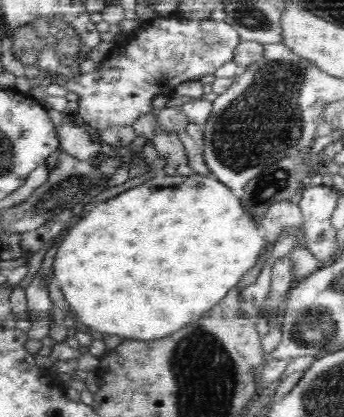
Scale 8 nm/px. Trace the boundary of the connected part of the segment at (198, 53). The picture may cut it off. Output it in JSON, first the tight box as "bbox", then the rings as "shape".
{"bbox":[67,17,240,131],"shape":[[[173,17],[156,19],[144,25],[144,30],[130,37],[126,50],[112,52],[100,63],[99,69],[89,74],[79,74],[67,82],[67,91],[79,95],[79,112],[88,127],[94,131],[108,126],[130,126],[140,116],[150,112],[152,98],[158,94],[170,95],[178,84],[187,81],[197,81],[201,77],[214,74],[217,68],[232,60],[234,48],[240,42],[238,33],[226,22],[216,20],[180,20]]]}

